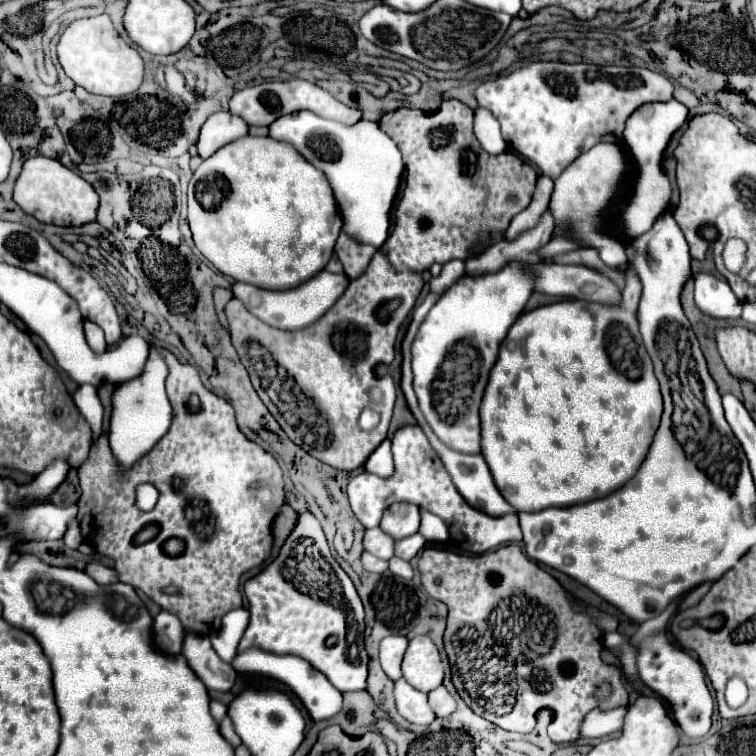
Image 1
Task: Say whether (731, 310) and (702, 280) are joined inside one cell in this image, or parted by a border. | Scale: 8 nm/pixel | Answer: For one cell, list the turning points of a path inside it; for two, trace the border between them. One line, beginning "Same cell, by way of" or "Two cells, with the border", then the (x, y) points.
Same cell, by way of (714, 297)

